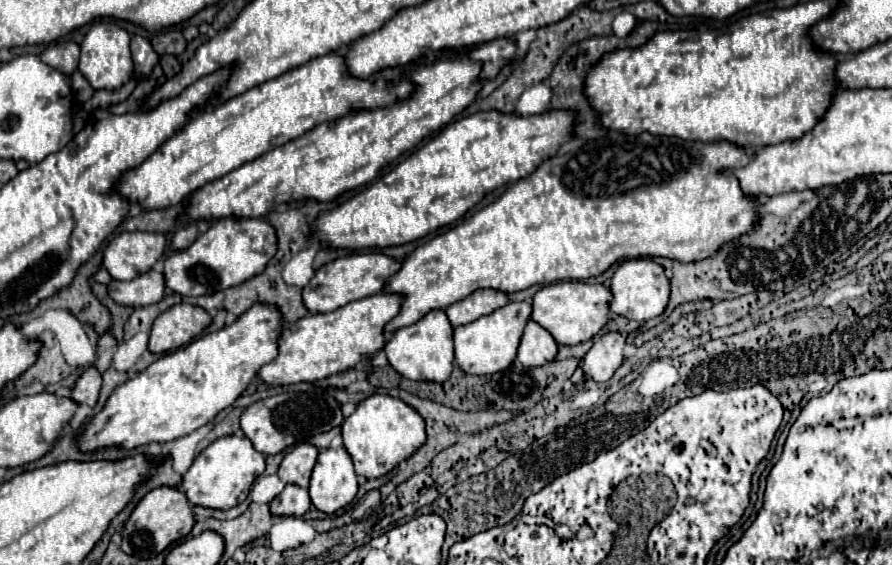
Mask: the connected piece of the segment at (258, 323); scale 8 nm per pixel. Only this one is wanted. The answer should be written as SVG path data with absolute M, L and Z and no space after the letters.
M252 305L246 313L242 313L232 325L222 327L218 331L210 331L194 341L190 341L184 349L168 353L154 361L150 367L138 373L138 377L128 379L120 387L114 389L104 409L88 423L80 437L82 451L94 451L100 447L122 445L126 449L134 449L138 445L148 445L152 441L168 443L178 437L184 437L198 427L212 421L222 409L230 407L256 377L258 369L278 355L278 339L282 333L282 313L276 305Z

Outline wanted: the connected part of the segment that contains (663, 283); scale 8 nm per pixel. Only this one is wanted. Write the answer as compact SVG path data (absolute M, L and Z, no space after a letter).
M628 259L628 261L620 263L620 267L616 269L610 291L614 295L614 299L610 301L610 309L614 313L624 315L634 321L648 321L652 317L658 317L666 309L668 297L670 297L670 281L664 275L664 269L656 261Z

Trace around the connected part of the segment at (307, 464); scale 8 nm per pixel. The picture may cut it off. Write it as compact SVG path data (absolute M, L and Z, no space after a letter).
M310 443L296 445L280 463L280 469L278 469L280 481L308 489L308 481L316 465L316 457L318 457L318 449L314 445Z

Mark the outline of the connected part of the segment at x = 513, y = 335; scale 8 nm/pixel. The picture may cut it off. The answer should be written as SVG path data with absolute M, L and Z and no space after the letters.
M512 301L492 311L490 315L484 315L468 325L456 327L454 329L454 351L456 351L456 363L460 365L460 369L470 375L490 375L490 373L508 369L510 363L516 359L520 337L530 315L532 315L530 303Z

